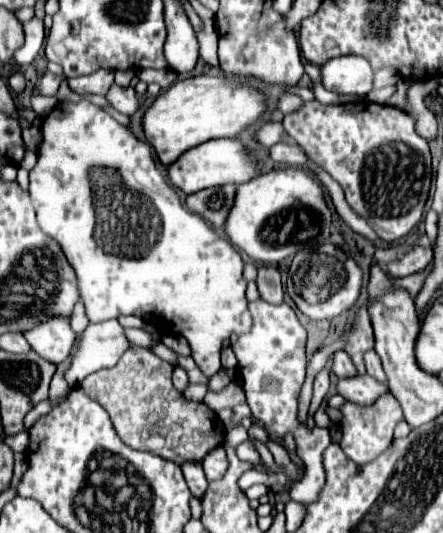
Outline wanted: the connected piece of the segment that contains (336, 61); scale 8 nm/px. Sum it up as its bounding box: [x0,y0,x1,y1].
[321,56,373,96]

